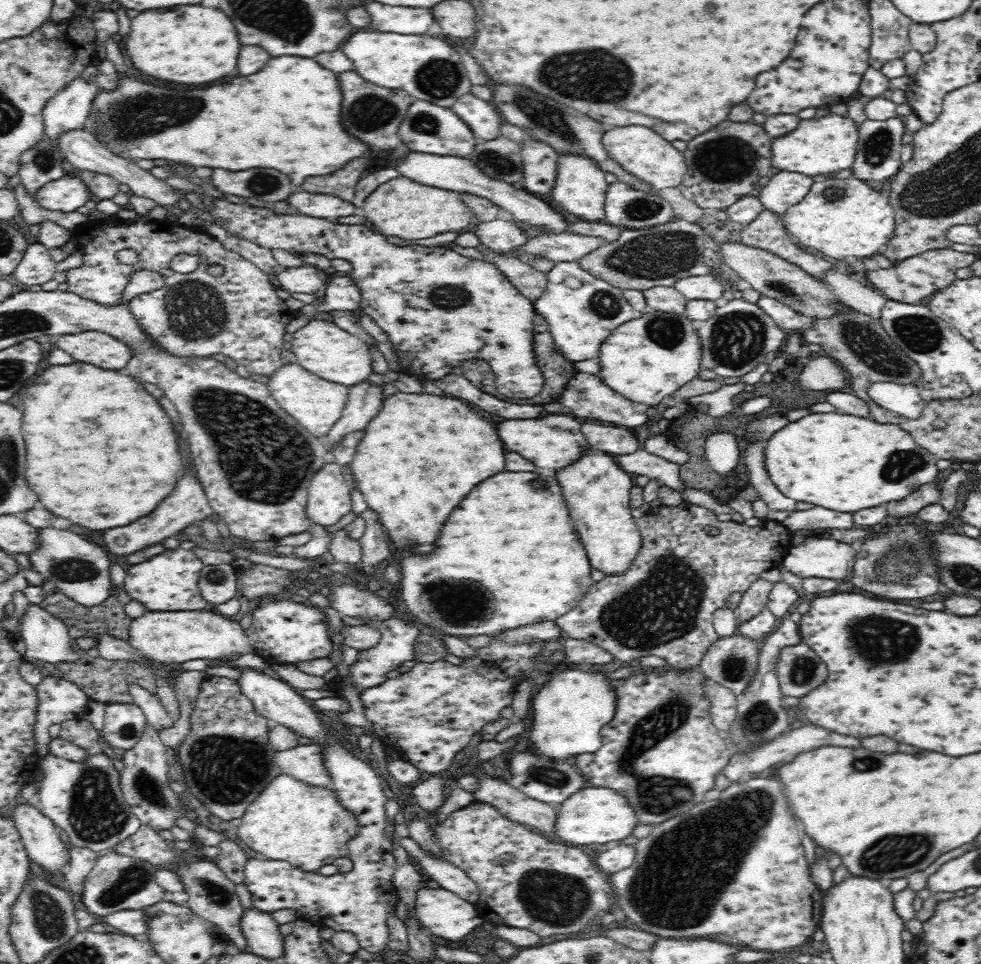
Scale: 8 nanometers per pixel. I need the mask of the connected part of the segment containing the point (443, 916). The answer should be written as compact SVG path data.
M424 886L417 892L414 914L439 940L460 942L482 922L474 905L456 893Z

